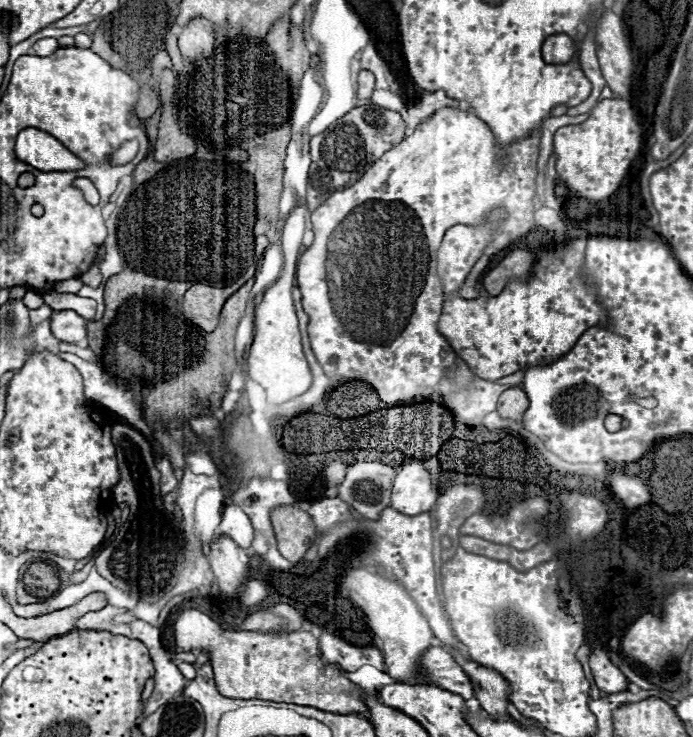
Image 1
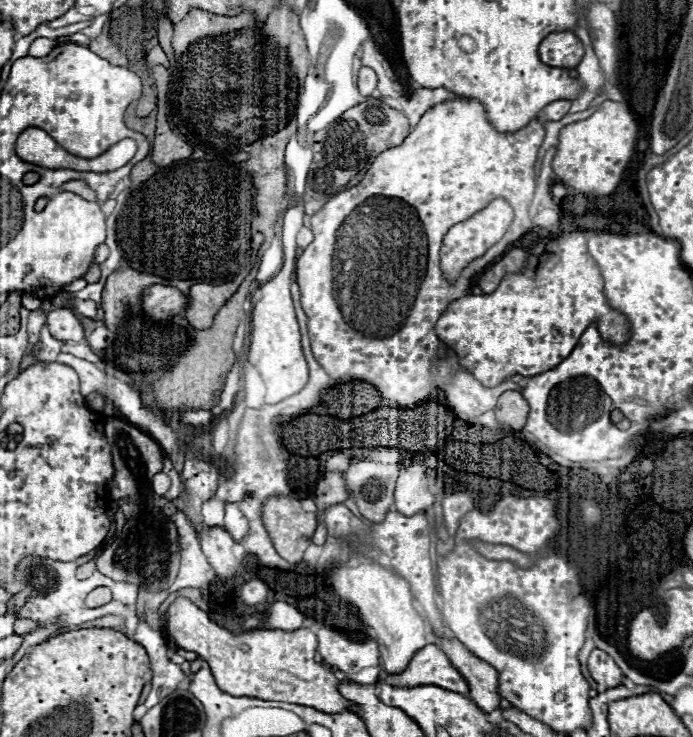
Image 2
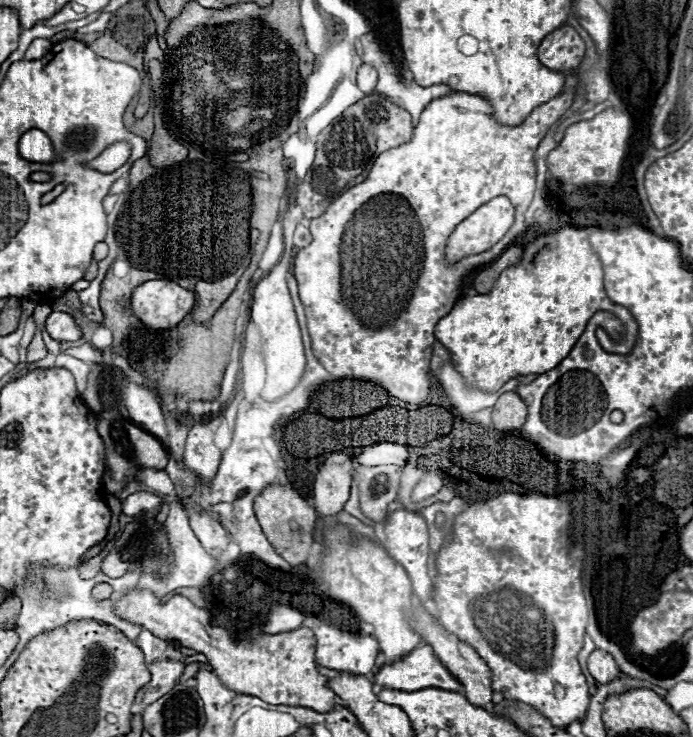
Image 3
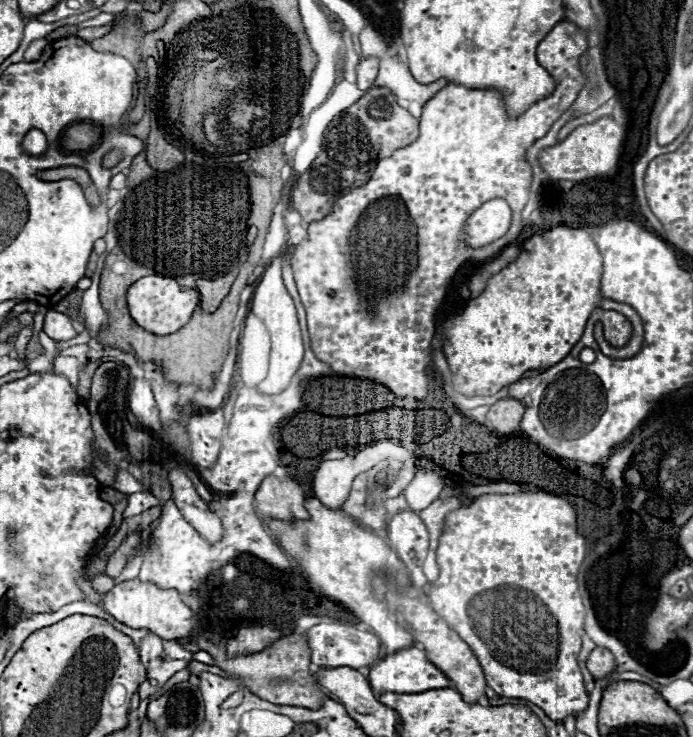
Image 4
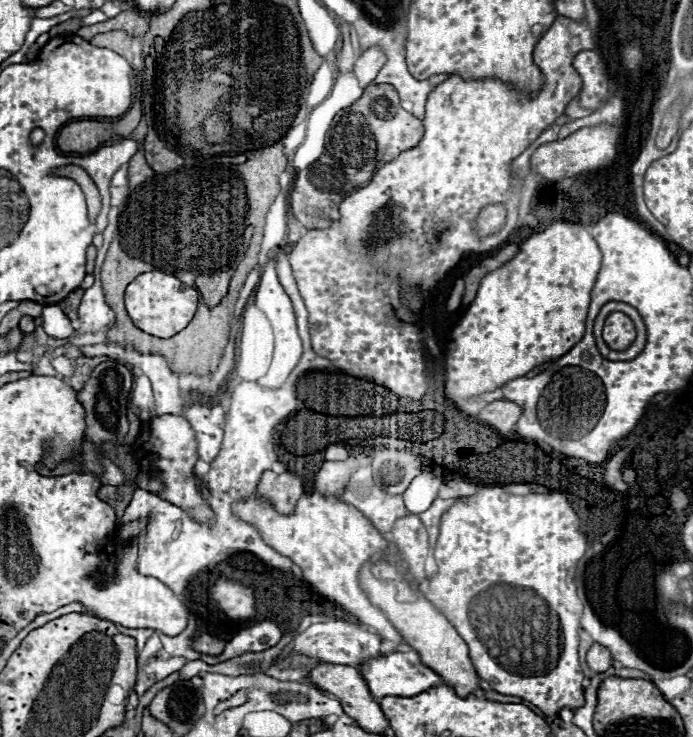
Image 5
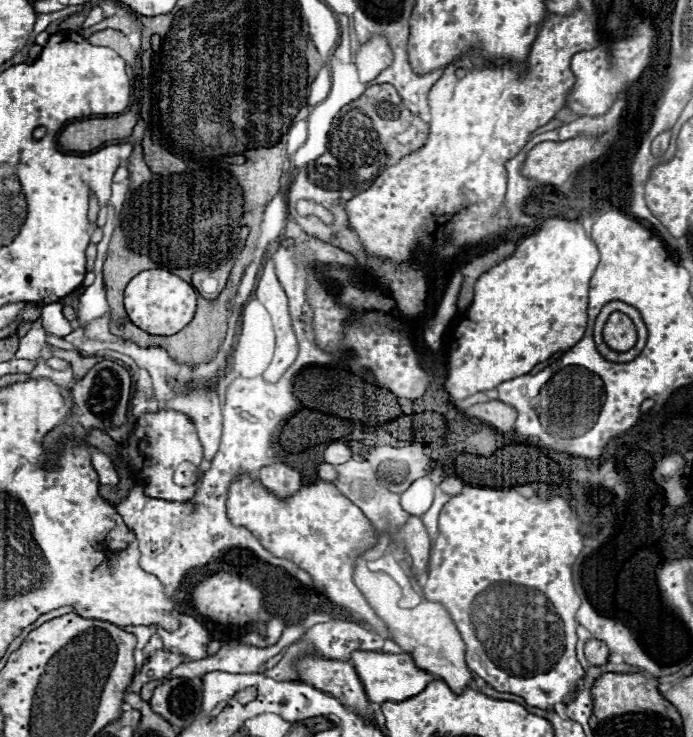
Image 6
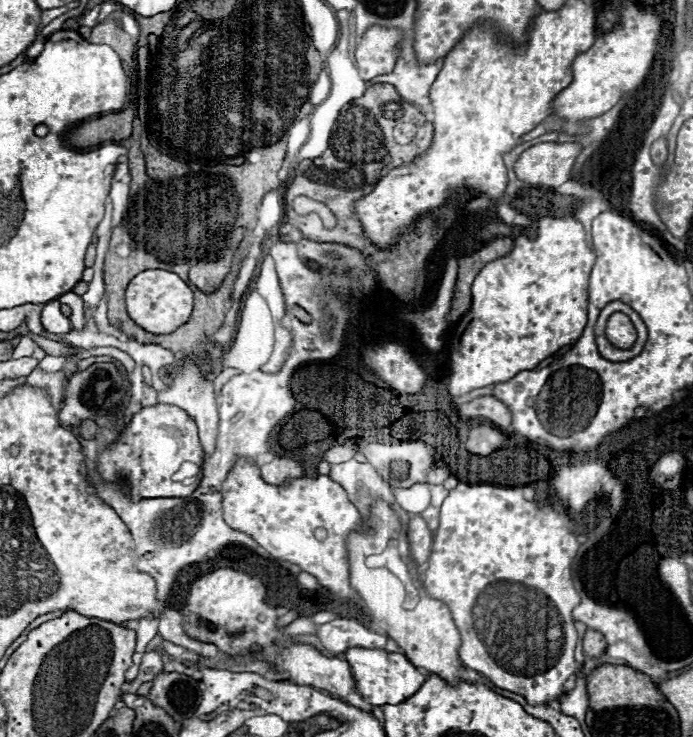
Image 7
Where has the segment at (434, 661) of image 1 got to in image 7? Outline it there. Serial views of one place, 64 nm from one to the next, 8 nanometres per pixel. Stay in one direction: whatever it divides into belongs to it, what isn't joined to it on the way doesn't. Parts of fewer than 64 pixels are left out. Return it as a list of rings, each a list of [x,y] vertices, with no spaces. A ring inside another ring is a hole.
[[[352,648],[344,654],[344,660],[350,664],[352,674],[356,678],[356,688],[360,696],[372,706],[384,706],[392,702],[404,702],[412,694],[420,690],[424,680],[428,678],[426,672],[418,670],[404,654],[394,654],[376,648]]]

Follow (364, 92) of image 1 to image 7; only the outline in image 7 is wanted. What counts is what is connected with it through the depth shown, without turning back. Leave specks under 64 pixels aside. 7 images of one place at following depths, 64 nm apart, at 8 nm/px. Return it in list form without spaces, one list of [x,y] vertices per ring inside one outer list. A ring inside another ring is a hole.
[[[380,26],[366,30],[356,48],[356,60],[362,80],[372,80],[380,74],[392,72],[392,66],[398,58],[398,40],[400,30],[388,30]]]

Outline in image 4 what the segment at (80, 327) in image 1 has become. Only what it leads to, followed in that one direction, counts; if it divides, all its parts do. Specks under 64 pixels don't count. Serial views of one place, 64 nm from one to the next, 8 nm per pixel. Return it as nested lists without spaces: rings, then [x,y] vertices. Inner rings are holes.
[[[48,310],[44,320],[44,332],[54,340],[72,340],[78,334],[72,326],[72,320],[56,310]]]

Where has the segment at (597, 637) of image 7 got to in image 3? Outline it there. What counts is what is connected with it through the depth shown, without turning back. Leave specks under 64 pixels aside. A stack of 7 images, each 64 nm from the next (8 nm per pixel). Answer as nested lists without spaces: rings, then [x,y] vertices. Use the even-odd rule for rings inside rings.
[[[594,650],[590,654],[588,670],[596,678],[596,682],[600,682],[600,684],[608,684],[608,682],[612,682],[612,680],[622,676],[622,672],[616,666],[614,658],[608,652],[604,652],[604,650]]]

